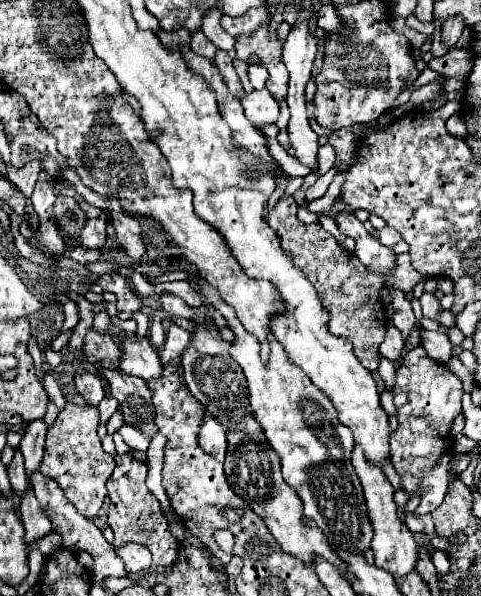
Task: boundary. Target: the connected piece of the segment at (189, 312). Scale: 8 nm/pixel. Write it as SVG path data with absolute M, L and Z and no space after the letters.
M162 295L162 309L168 311L174 317L184 317L184 319L194 319L196 315L204 315L206 313L206 305L200 307L190 307L186 305L182 299L172 297L172 295Z

